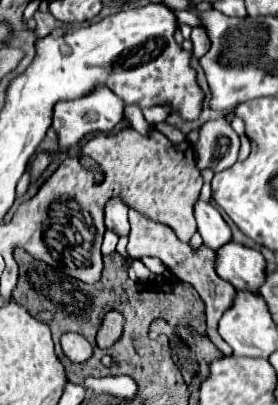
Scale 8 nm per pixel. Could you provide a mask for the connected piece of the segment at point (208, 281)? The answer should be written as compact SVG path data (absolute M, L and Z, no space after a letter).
M130 210L130 234L128 234L128 254L132 258L144 258L144 256L156 256L160 258L166 268L176 274L178 280L192 284L200 298L206 304L206 318L208 318L208 328L206 328L206 336L222 350L224 356L232 354L232 348L220 338L218 334L218 320L222 318L222 314L228 310L228 306L232 304L232 298L236 296L234 286L230 286L230 282L222 280L216 270L214 270L214 250L210 250L208 246L200 246L200 250L192 250L190 244L178 240L178 236L174 234L172 228L168 228L166 224L154 222L152 218L144 216L144 214L136 214L136 210Z

